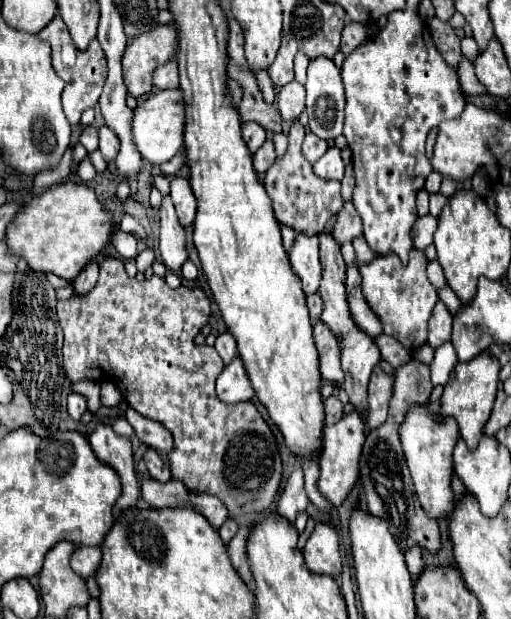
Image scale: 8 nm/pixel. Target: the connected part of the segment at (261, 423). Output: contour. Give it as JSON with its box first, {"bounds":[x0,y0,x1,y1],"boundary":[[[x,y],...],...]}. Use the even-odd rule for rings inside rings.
{"bounds":[57,255,283,515],"boundary":[[[105,255],[99,263],[99,281],[89,293],[57,301],[57,317],[65,335],[63,367],[71,383],[79,383],[85,377],[93,381],[113,381],[129,407],[163,423],[175,439],[175,449],[169,453],[171,473],[175,479],[181,479],[189,489],[219,497],[231,515],[261,513],[275,501],[281,485],[283,465],[277,439],[251,401],[237,405],[219,401],[215,384],[224,368],[223,359],[217,355],[215,347],[197,347],[193,343],[195,335],[207,323],[209,313],[209,299],[201,287],[181,285],[179,289],[169,289],[165,279],[157,275],[141,283],[127,277],[121,259]]]}

